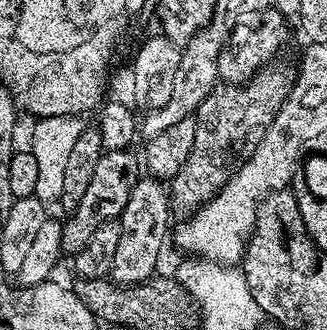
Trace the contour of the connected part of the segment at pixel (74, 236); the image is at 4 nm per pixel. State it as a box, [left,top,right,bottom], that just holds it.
[62,148,140,254]

